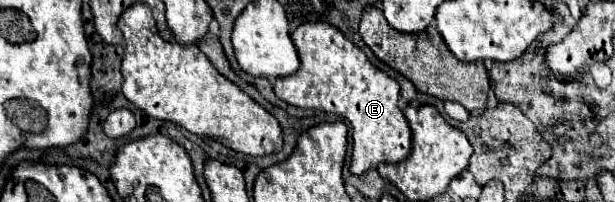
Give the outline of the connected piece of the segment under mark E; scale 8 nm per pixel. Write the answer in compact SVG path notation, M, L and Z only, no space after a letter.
M302 23L294 29L292 41L298 49L300 67L296 73L276 79L276 97L294 107L338 113L350 121L354 137L350 173L362 175L378 163L404 161L412 149L412 133L398 107L398 83L374 67L356 45L350 45L350 41L328 23Z

